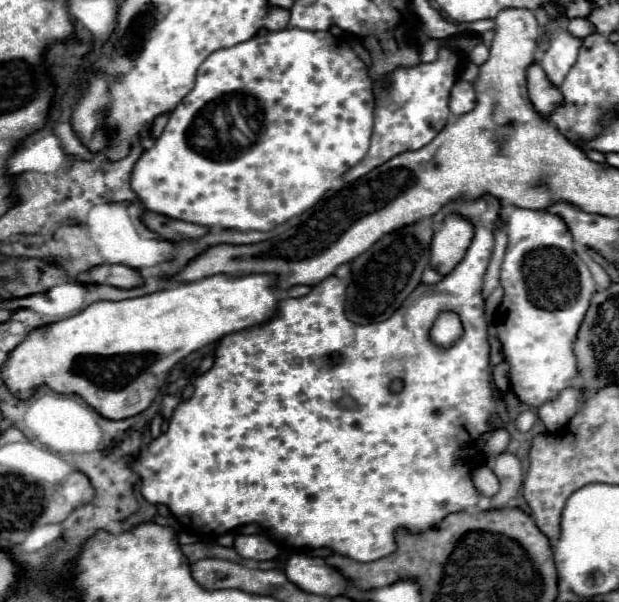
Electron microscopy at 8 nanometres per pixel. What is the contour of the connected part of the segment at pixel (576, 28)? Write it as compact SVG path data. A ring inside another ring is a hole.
M571 19L565 29L569 29L569 33L573 33L573 37L579 37L579 39L583 39L595 31L595 27L587 19Z

